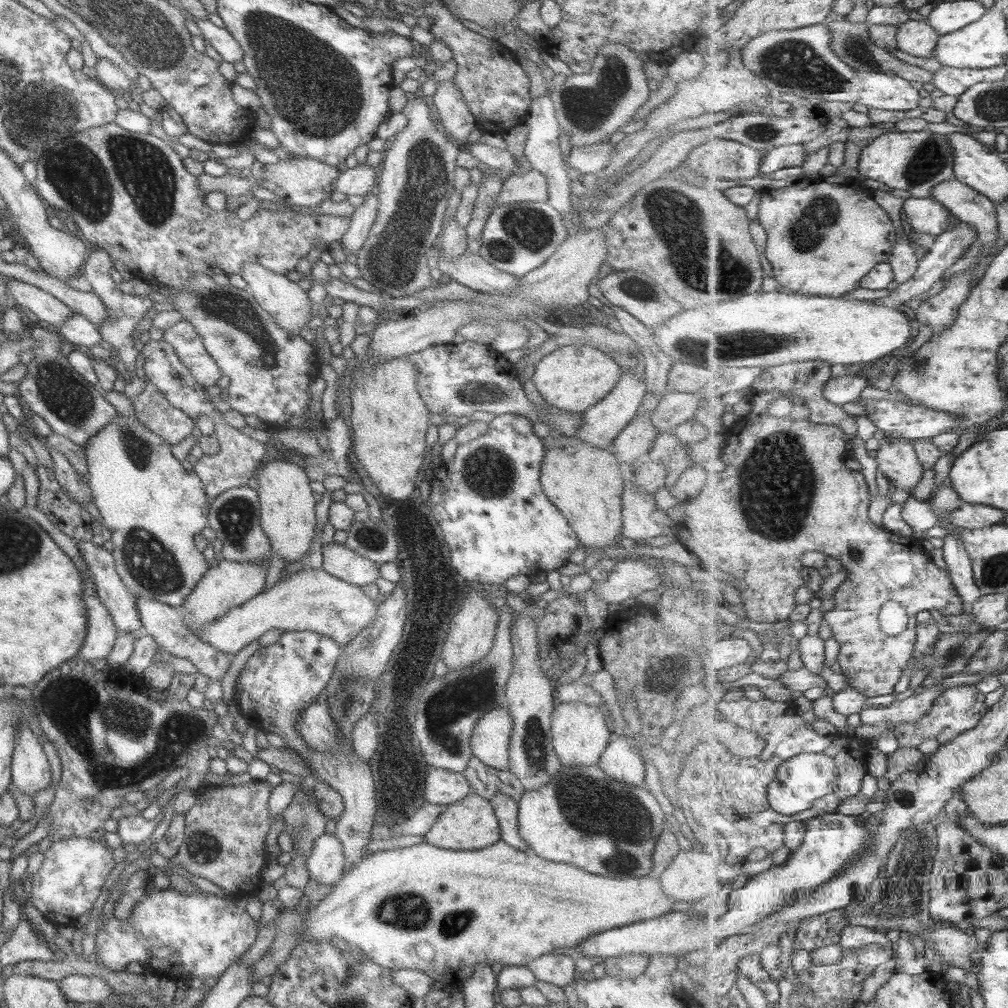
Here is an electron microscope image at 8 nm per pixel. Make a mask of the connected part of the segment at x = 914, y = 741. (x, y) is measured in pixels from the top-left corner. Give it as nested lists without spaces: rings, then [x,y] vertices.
[[[957,685],[945,689],[935,700],[933,706],[916,722],[895,726],[894,736],[901,749],[918,749],[925,740],[936,740],[940,745],[951,743],[969,730],[978,728],[981,719],[989,712],[985,704],[985,693],[974,685]]]

